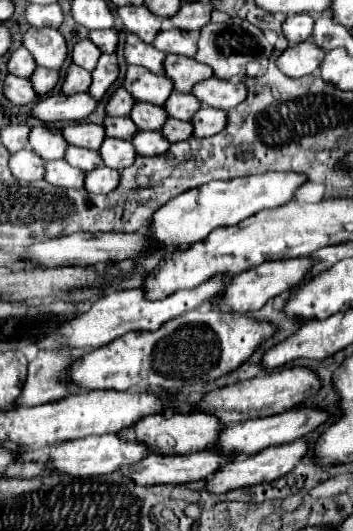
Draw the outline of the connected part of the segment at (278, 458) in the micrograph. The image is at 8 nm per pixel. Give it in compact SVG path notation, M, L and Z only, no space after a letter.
M297 439L293 443L285 443L285 445L277 445L277 447L267 447L255 455L249 455L247 459L233 459L231 463L225 463L219 467L219 475L213 473L213 477L205 479L203 483L203 489L209 491L209 493L227 493L231 489L237 489L237 487L251 487L251 485L257 485L257 483L269 483L269 481L275 481L277 477L289 473L295 463L307 453L307 443L305 439Z

